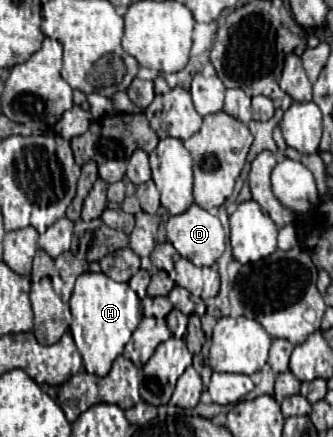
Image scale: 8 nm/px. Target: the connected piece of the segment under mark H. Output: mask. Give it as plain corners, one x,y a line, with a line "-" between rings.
80,274
70,298
72,323
70,333
74,336
84,370
100,378
108,376
112,362
122,354
126,342
142,320
141,300
124,282
114,282
112,278
100,274

